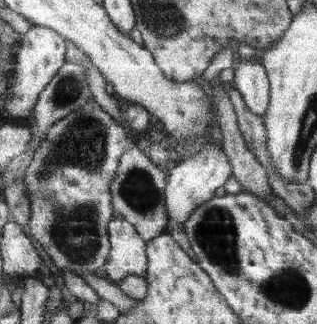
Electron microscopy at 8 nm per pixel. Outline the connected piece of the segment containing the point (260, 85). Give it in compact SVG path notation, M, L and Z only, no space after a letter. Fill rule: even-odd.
M239 58L238 66L233 69L233 82L245 106L254 115L263 117L268 107L269 83L264 68L257 62L255 58Z

